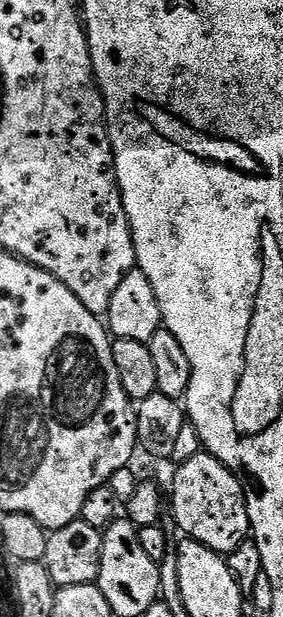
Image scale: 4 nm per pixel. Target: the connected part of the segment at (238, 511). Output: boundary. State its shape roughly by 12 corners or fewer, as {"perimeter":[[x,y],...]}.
{"perimeter":[[212,455],[172,479],[187,538],[228,557],[250,535],[245,486]]}

